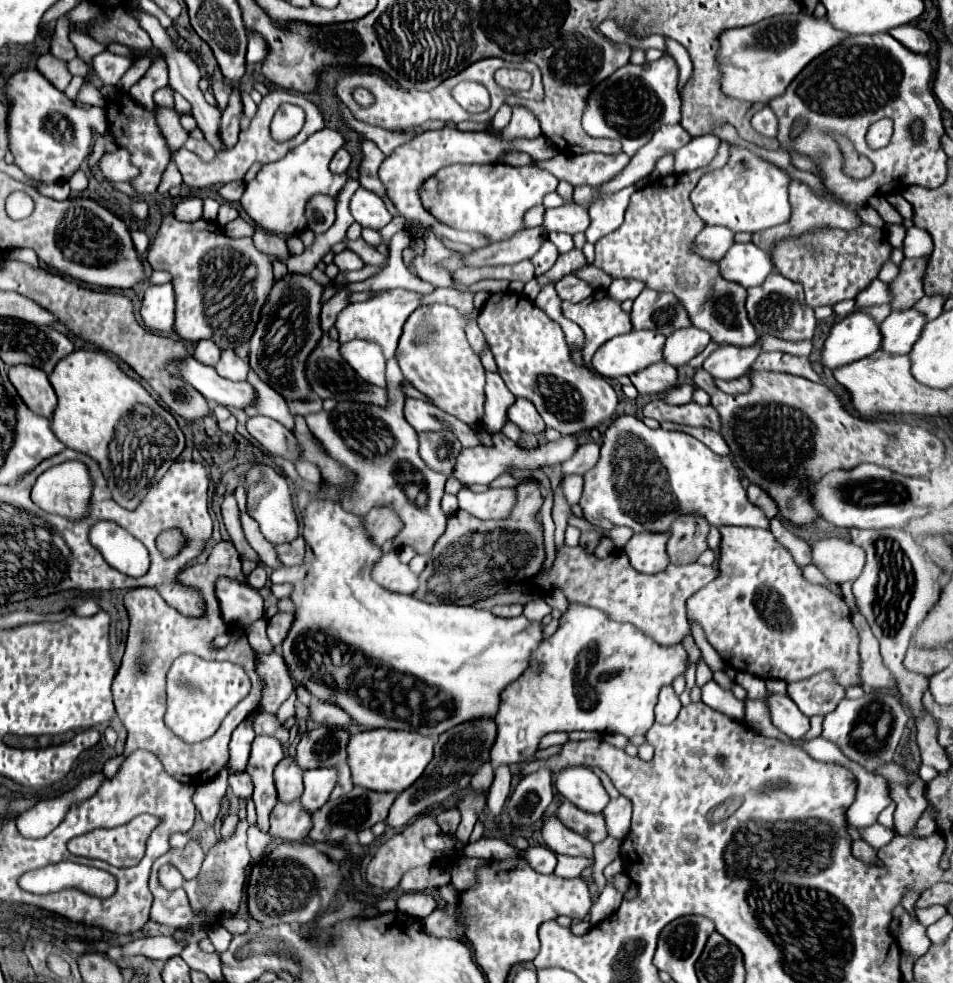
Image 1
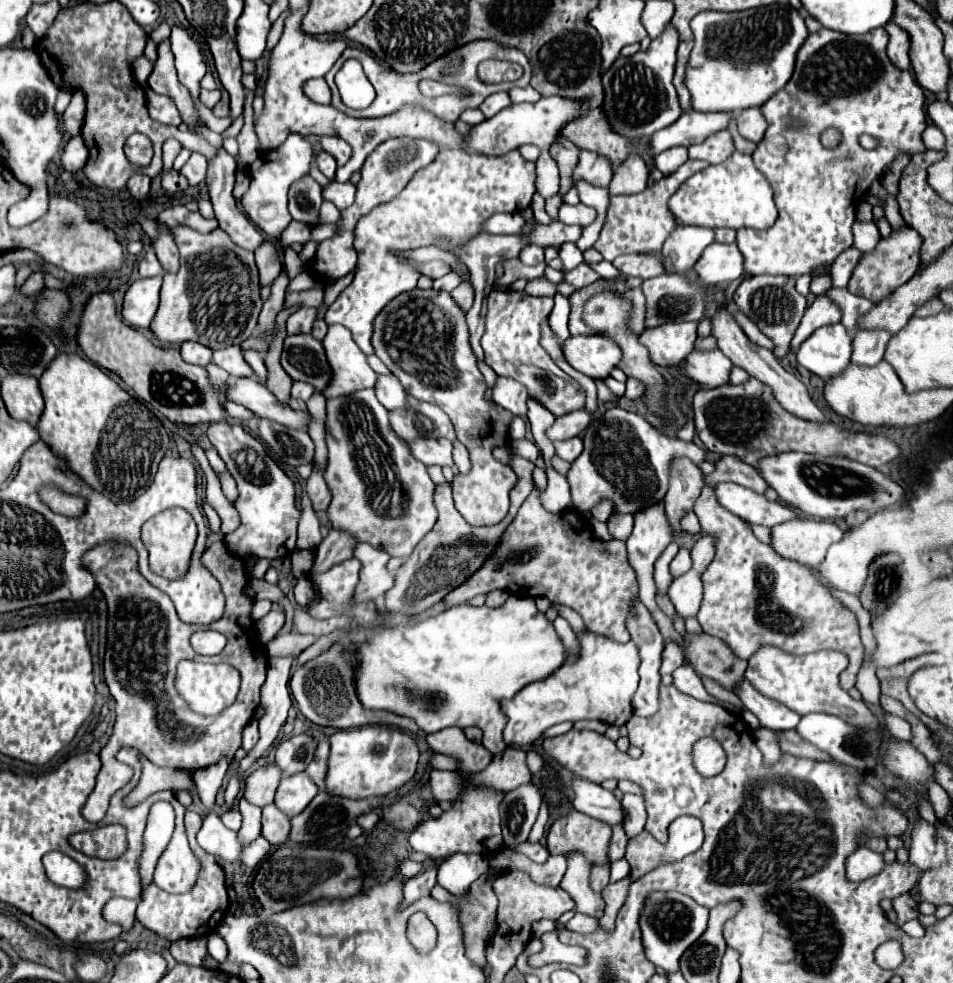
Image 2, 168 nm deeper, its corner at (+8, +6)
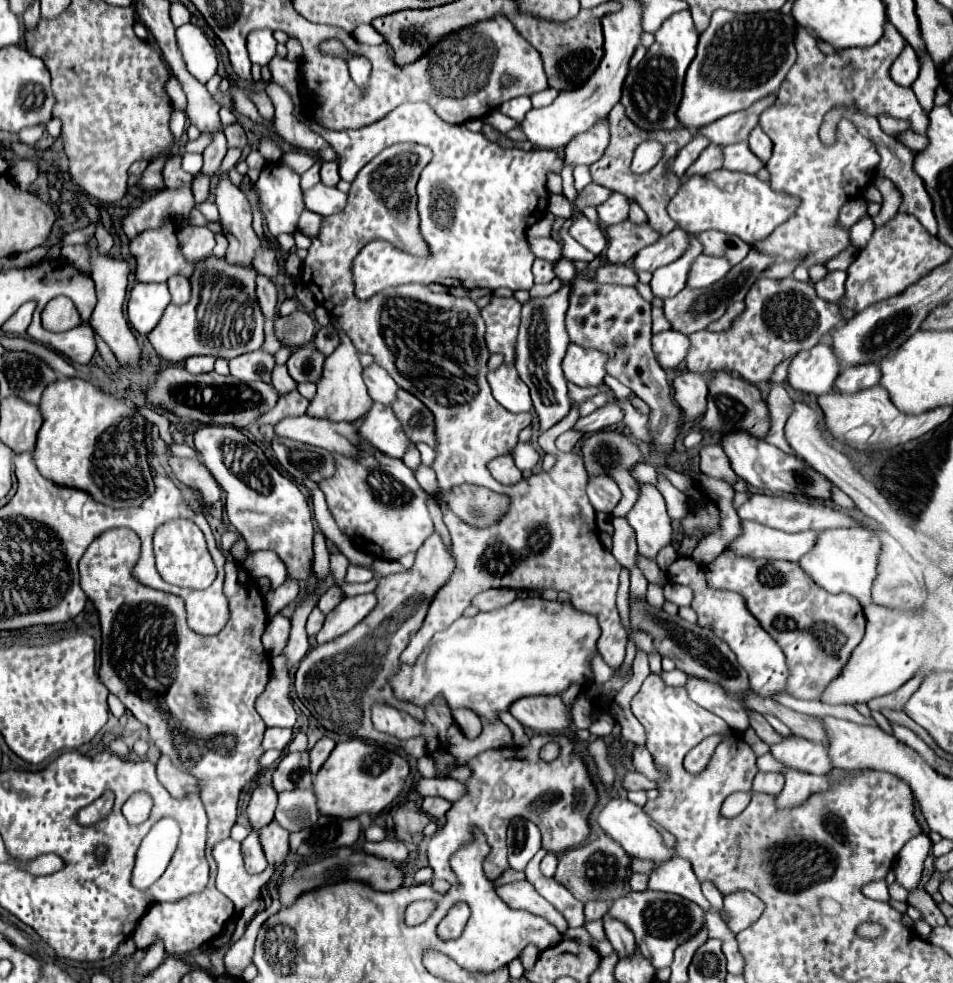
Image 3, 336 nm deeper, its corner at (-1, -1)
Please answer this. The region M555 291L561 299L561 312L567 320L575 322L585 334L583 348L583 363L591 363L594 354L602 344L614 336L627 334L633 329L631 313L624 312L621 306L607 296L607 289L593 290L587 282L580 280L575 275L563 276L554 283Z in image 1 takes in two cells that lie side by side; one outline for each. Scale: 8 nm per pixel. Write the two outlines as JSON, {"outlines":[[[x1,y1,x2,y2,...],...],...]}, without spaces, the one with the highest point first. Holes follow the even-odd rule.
{"outlines":[[[575,275,563,276,554,283,554,288,562,302,574,304,582,302,593,292,587,282,580,280]],[[607,289,593,290,592,294,582,300,582,302,561,303,561,312,567,320,575,322,585,334,585,346,583,348,583,363,591,363,594,354,602,344,608,342,614,336,619,334,627,334,633,329,631,323,631,313,624,312,621,306,615,303,607,296]]]}

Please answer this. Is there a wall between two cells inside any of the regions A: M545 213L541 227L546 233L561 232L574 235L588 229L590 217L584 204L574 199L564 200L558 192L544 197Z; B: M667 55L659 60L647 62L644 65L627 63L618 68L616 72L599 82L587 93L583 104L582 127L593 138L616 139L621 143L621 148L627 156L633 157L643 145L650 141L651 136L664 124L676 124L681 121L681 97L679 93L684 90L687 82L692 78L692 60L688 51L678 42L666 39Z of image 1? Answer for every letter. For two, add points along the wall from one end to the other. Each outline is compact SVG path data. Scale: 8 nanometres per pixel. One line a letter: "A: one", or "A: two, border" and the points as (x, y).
A: two, border (579, 203), (563, 204), (545, 209)
B: two, border (667, 55), (672, 58), (677, 66), (676, 88), (679, 92)

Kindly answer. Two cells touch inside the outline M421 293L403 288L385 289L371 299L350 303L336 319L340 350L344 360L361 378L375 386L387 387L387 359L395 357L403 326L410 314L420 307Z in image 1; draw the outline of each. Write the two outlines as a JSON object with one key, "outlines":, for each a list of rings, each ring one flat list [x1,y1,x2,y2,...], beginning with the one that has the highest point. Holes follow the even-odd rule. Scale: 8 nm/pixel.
{"outlines":[[[403,288,385,289,371,299,350,303,336,319,335,328,339,332,339,342,349,343,351,340,367,340,377,342,385,358,395,357,398,343,402,336,403,326,409,320,410,314,420,307,421,293,403,290]],[[351,340,349,343,341,344,339,352,365,382,387,387,387,358,377,342]]]}

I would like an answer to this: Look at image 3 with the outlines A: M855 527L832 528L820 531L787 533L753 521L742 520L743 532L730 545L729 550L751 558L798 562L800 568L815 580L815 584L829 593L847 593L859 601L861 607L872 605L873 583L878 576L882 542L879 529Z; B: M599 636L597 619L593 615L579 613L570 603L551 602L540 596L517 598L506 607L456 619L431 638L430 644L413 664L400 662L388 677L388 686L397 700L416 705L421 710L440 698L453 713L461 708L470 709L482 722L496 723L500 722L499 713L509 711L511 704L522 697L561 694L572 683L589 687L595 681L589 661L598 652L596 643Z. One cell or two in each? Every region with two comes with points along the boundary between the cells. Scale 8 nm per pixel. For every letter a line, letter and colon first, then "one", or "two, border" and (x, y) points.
A: two, border (820, 532), (814, 544), (798, 562)
B: one

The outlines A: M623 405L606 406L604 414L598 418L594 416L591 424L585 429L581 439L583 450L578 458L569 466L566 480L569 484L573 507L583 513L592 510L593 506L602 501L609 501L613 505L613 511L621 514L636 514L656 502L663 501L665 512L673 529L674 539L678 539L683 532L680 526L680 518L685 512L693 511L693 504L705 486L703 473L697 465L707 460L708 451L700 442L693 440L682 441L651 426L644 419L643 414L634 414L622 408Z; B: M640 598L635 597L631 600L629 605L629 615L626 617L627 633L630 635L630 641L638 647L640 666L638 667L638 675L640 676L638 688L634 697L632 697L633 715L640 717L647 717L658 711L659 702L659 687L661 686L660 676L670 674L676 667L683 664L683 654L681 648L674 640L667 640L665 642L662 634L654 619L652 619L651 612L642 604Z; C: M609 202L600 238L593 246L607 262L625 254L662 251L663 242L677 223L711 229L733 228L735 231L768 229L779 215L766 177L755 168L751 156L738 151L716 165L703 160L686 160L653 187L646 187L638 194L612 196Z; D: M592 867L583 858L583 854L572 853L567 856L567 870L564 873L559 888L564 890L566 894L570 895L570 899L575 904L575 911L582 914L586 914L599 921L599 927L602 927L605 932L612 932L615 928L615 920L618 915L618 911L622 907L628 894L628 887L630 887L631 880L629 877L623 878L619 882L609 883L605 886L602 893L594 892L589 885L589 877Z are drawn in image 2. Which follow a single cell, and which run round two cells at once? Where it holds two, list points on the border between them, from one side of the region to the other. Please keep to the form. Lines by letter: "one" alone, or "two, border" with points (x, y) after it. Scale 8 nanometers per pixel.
A: two, border (696, 465), (684, 455), (677, 456), (670, 463), (667, 490), (663, 500)
B: two, border (665, 642), (661, 650), (661, 662), (658, 670), (661, 673)
C: two, border (708, 165), (690, 175), (667, 199), (667, 207), (677, 222)
D: two, border (601, 893), (604, 911), (599, 921)

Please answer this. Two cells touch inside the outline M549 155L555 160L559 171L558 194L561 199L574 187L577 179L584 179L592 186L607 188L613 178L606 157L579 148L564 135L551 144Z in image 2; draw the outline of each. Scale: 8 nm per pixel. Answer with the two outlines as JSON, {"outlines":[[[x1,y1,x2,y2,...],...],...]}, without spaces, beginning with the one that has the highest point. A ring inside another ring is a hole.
{"outlines":[[[560,135,550,146,549,155,555,160,559,171,558,194,561,199,564,199,566,193,574,187,576,181,573,179,574,169,576,169,581,152,582,149,564,135]],[[582,149,573,179,584,179,592,186,607,188,612,178,613,172,606,157]]]}

